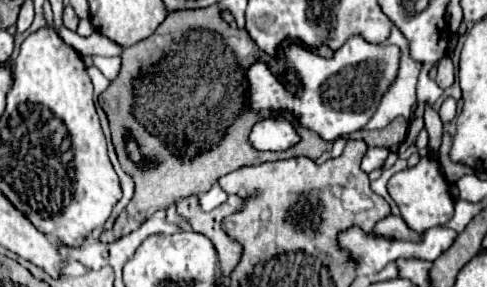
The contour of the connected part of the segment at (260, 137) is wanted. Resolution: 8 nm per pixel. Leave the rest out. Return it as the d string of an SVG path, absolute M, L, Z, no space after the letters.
M283 114L265 118L257 122L249 134L249 142L257 150L271 150L271 152L283 152L293 148L297 144L299 134L297 134L297 124Z

